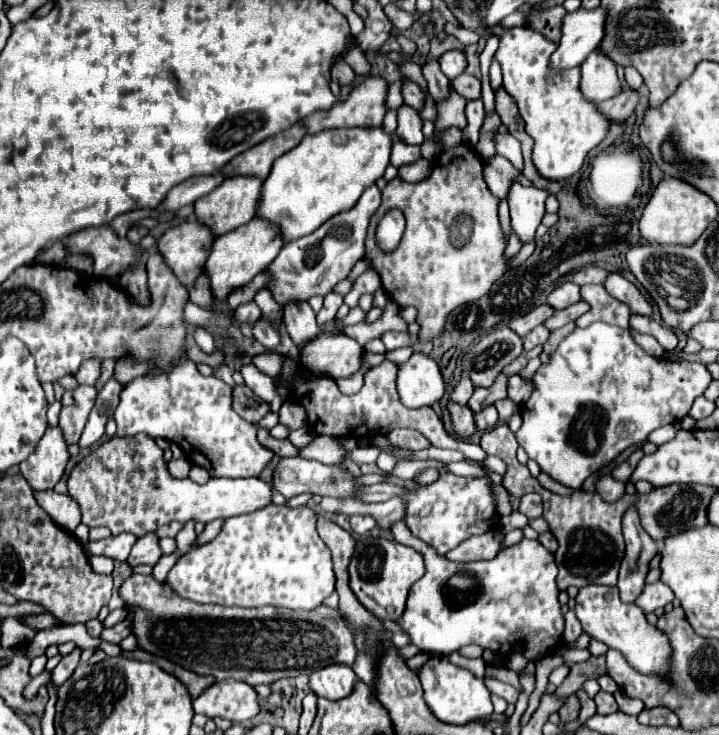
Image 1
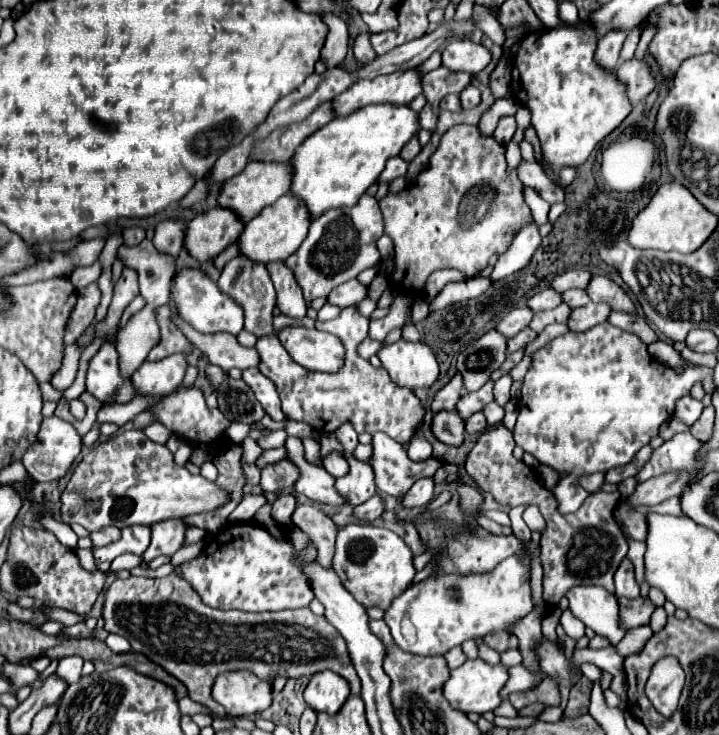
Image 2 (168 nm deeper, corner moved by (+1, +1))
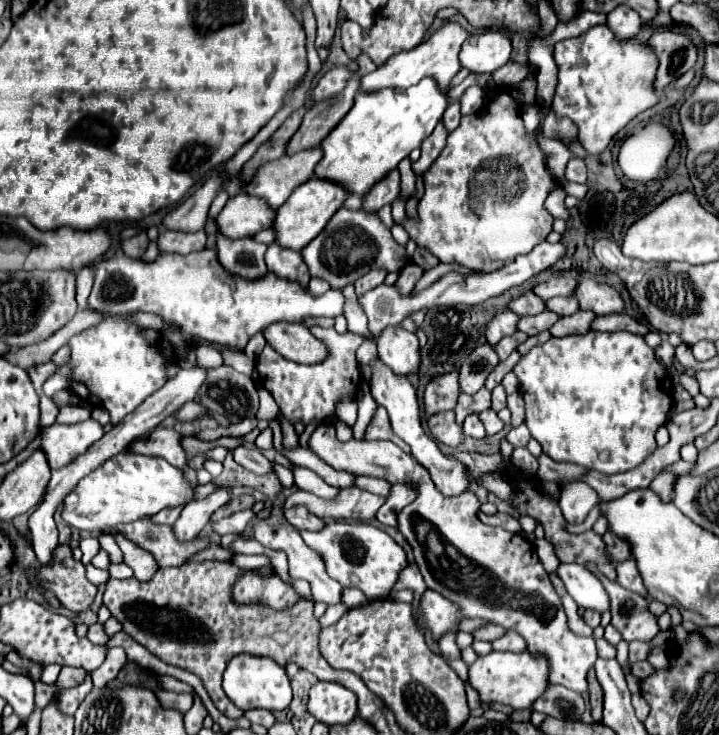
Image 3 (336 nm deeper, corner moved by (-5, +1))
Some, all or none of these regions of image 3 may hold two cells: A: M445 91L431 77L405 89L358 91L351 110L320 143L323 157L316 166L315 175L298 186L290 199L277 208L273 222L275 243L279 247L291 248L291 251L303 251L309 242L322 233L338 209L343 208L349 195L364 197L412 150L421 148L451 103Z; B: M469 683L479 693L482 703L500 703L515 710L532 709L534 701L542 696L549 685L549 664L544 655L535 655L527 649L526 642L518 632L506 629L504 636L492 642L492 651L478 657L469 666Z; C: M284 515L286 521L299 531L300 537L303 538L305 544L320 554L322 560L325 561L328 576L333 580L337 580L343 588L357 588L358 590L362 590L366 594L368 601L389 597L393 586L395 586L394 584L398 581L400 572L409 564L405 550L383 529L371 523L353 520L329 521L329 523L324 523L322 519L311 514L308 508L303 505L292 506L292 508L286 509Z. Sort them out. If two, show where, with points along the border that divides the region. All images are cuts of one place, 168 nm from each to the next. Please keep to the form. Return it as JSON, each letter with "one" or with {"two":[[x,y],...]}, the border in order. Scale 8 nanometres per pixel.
{"A":{"two":[[314,175],[340,183],[351,193]]},"B":{"two":[[492,649],[500,651],[520,651],[526,649]]},"C":{"two":[[325,523],[320,529],[303,529],[299,531]]}}

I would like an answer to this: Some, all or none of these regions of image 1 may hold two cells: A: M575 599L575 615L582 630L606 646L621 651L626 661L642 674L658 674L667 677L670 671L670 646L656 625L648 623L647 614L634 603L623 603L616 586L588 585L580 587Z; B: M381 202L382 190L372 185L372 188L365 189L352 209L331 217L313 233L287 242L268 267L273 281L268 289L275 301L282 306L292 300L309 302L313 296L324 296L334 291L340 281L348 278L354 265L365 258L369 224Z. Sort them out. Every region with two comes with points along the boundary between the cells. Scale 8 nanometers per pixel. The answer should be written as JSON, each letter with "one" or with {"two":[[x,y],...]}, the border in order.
{"A":"one","B":"one"}

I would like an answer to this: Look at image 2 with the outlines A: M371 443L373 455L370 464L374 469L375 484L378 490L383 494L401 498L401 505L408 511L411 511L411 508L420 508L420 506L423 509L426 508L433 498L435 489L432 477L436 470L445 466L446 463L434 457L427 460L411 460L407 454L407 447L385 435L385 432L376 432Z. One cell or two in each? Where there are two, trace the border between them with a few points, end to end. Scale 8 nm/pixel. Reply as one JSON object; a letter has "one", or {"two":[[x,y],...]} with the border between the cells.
{"A":{"two":[[431,477],[419,478],[402,498]]}}

